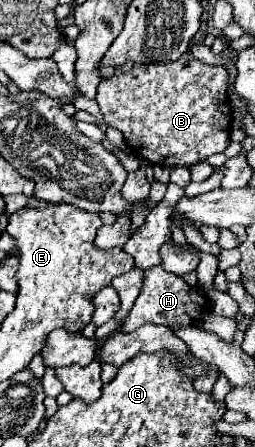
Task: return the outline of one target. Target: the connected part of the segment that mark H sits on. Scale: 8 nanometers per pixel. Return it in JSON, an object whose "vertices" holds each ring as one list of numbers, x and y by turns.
{"vertices":[[160,265,144,273,144,287,142,293,138,295,132,311,126,317,126,323,122,325,122,331,134,331,142,327,144,323,154,323,154,325,192,325,198,321,202,313,206,313,208,301,202,295,202,291,196,287,192,289,188,283,184,283,180,277,174,277,172,273,166,273]]}

